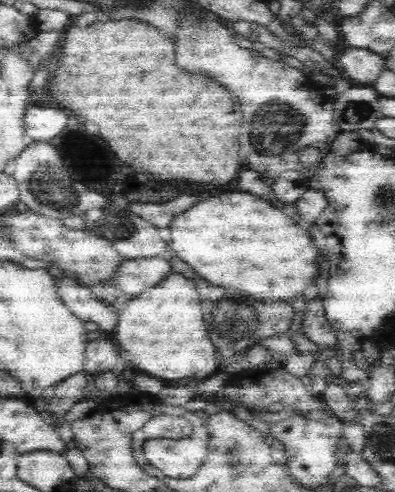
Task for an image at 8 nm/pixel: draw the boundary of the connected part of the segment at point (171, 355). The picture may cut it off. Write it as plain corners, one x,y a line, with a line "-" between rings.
170,271
154,286
135,295
124,307
122,314
118,315
118,322
111,335
119,345
122,359
125,359
133,370
157,379
171,381
195,377
196,380
204,381
221,369
214,345
204,330
203,312
196,288
178,271

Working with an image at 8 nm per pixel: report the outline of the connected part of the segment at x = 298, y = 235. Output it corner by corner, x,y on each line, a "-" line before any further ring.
238,190
238,192
222,192
222,194
216,194
216,196
210,196
210,198
206,198
206,200
202,200
202,202
198,202
198,204
194,204
190,210
186,210
184,214
180,214
180,216
175,216
168,226
168,232
170,232
170,240
168,242
170,246
170,250
183,260
198,276
202,276
204,280
208,280
210,284
214,284
214,286
222,286
222,290
239,290
242,291
251,297
254,300
258,300
259,302
276,302
278,300
286,300
286,298
292,298
296,292
302,292
304,290
304,286
302,284
306,284
308,282
308,278
312,278
312,274
314,274
314,270
316,270
316,264
314,264
314,254
312,252
316,252
314,248
312,248
312,240
308,240
306,238
306,234
302,232
302,230
298,230
280,210
276,210
276,206
272,203
268,202
265,197
261,197
250,192
246,192
246,190

